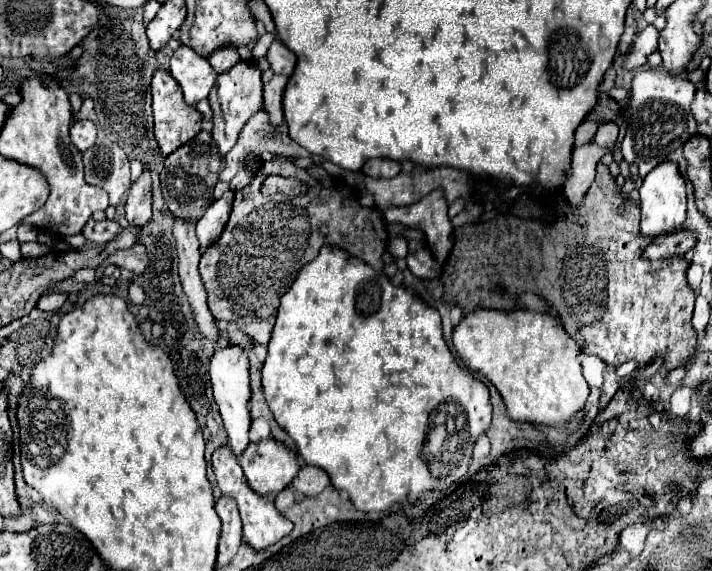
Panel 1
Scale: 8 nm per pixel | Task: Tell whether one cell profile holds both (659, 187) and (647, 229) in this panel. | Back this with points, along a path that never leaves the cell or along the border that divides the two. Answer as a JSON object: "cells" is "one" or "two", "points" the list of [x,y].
{"cells":"one","points":[[669,205]]}

